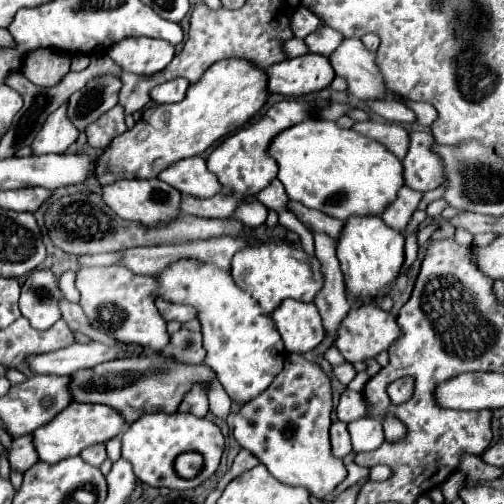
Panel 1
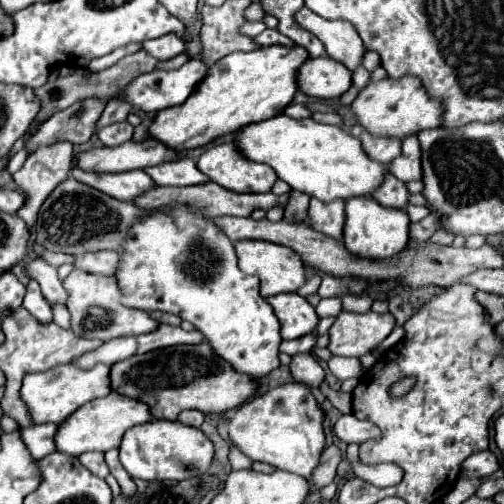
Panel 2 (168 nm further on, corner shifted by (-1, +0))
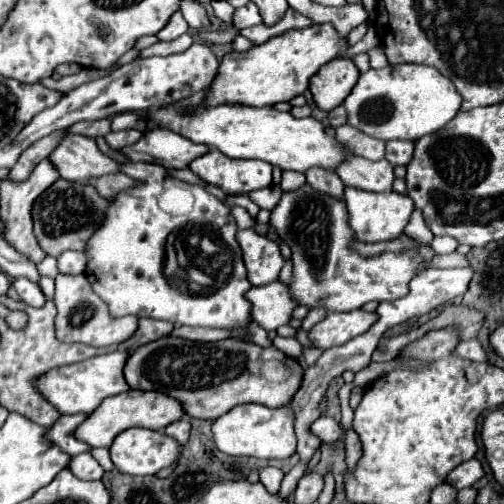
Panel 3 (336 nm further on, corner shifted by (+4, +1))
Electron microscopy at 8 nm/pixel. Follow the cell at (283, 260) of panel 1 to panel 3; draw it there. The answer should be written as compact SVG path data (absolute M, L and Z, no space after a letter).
M255 229L237 231L237 241L243 251L243 261L251 285L259 287L259 285L279 281L279 273L283 269L285 259L277 243L259 235Z

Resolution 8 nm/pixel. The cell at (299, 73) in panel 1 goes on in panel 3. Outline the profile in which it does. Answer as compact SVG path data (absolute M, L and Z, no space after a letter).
M337 57L325 63L311 79L309 91L319 109L331 111L343 103L343 99L351 93L359 71L355 63L347 57Z

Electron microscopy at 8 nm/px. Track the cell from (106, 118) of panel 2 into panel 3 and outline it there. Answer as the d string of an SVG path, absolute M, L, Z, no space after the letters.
M99 119L99 121L79 121L71 129L71 133L85 135L85 137L103 137L105 133L111 131L111 121L109 119Z

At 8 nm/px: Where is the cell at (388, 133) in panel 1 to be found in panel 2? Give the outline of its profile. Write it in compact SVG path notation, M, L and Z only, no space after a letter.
M354 124L350 128L350 134L362 142L364 152L368 152L368 156L376 162L390 164L400 154L400 140L396 138L376 138L368 134L360 124Z

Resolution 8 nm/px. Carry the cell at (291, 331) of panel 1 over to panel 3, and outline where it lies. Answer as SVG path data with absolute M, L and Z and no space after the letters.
M281 281L269 283L265 287L251 287L247 299L253 303L253 321L267 331L277 331L277 327L289 325L293 309L299 305L289 287Z

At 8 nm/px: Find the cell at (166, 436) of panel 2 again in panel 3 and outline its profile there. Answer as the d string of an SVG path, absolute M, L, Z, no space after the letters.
M125 429L119 433L111 445L111 461L115 467L125 475L155 475L157 471L175 465L181 459L181 445L173 437L165 435L163 431L153 429Z

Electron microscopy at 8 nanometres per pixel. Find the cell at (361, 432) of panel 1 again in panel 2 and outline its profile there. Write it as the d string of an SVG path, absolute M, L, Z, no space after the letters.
M352 414L348 416L340 416L338 422L334 424L334 434L344 440L346 444L350 442L366 442L368 438L378 438L378 428L372 422L362 422L358 418L354 418Z

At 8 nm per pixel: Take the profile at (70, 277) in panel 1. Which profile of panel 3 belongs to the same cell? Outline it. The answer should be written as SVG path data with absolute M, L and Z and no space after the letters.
M47 257L45 261L41 261L37 269L39 269L39 273L41 273L41 275L51 277L51 279L55 279L55 277L59 275L59 269L57 269L57 259L55 259L55 257Z

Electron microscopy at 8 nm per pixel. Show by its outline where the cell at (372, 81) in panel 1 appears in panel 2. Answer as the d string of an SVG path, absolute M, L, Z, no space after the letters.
M306 6L302 8L302 14L296 14L296 22L302 28L310 30L314 36L318 36L330 58L342 62L350 70L356 70L356 66L362 62L364 44L354 26L350 26L350 22L326 20L310 12Z

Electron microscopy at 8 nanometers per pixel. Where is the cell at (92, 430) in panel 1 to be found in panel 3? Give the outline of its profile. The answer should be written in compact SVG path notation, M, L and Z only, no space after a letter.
M125 391L115 397L107 397L99 403L99 407L75 429L75 437L93 447L109 447L113 439L131 427L147 427L147 429L165 429L169 423L181 419L185 413L177 401L165 397L155 391Z

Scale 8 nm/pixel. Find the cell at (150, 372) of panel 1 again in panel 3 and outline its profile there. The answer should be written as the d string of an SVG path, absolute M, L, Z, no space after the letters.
M163 337L137 347L125 367L123 375L131 389L159 391L177 399L187 417L217 419L235 405L261 403L267 407L281 407L291 401L297 385L301 383L301 367L293 365L293 373L287 381L275 383L261 375L261 365L267 359L279 357L277 349L263 349L255 343L223 339L215 343L185 341L177 337Z

